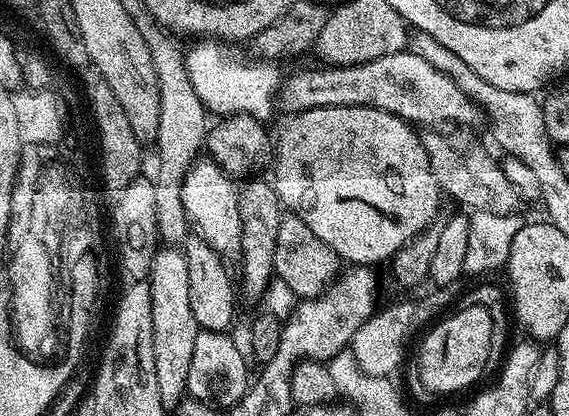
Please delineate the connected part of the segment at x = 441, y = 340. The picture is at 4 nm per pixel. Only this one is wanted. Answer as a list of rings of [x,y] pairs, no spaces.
[[[468,304],[465,310],[451,314],[441,317],[431,327],[433,330],[420,346],[420,382],[436,394],[456,394],[460,386],[474,385],[483,376],[484,370],[489,369],[490,312],[485,306]]]

